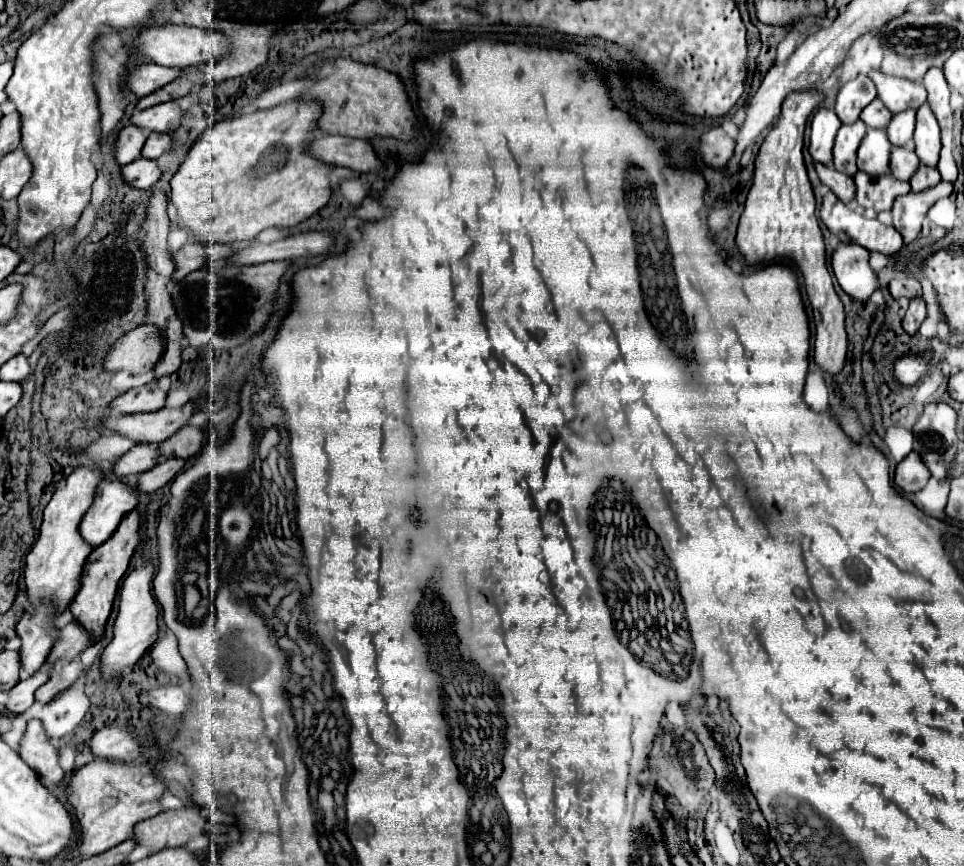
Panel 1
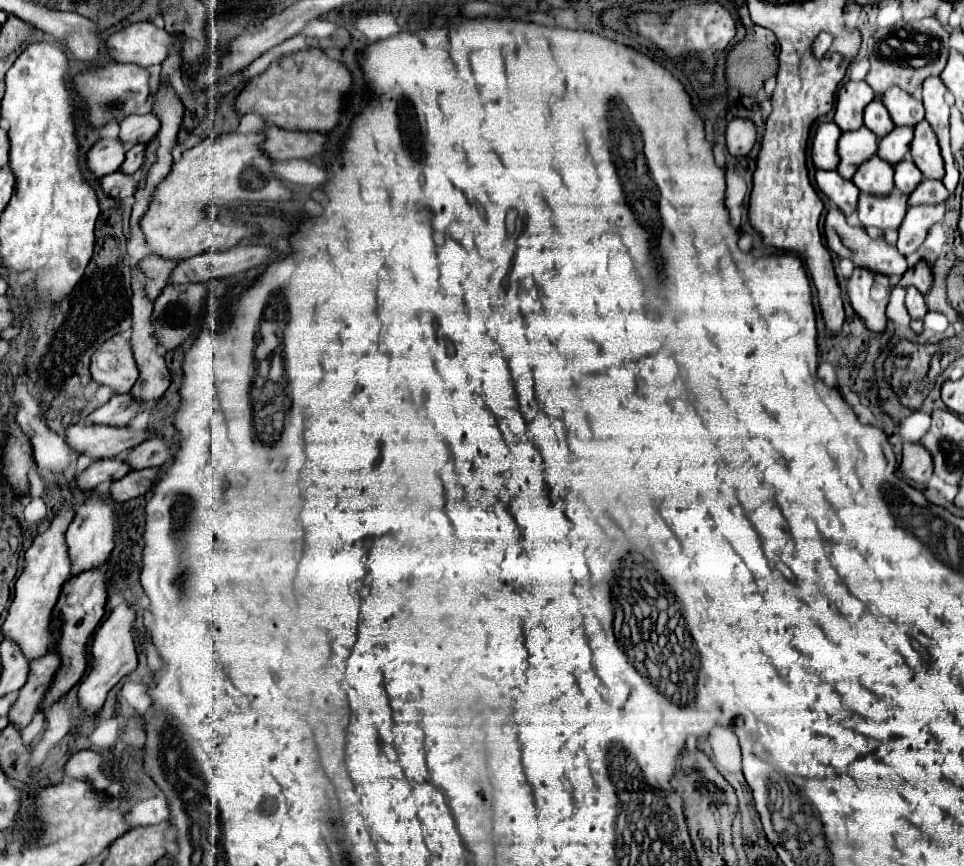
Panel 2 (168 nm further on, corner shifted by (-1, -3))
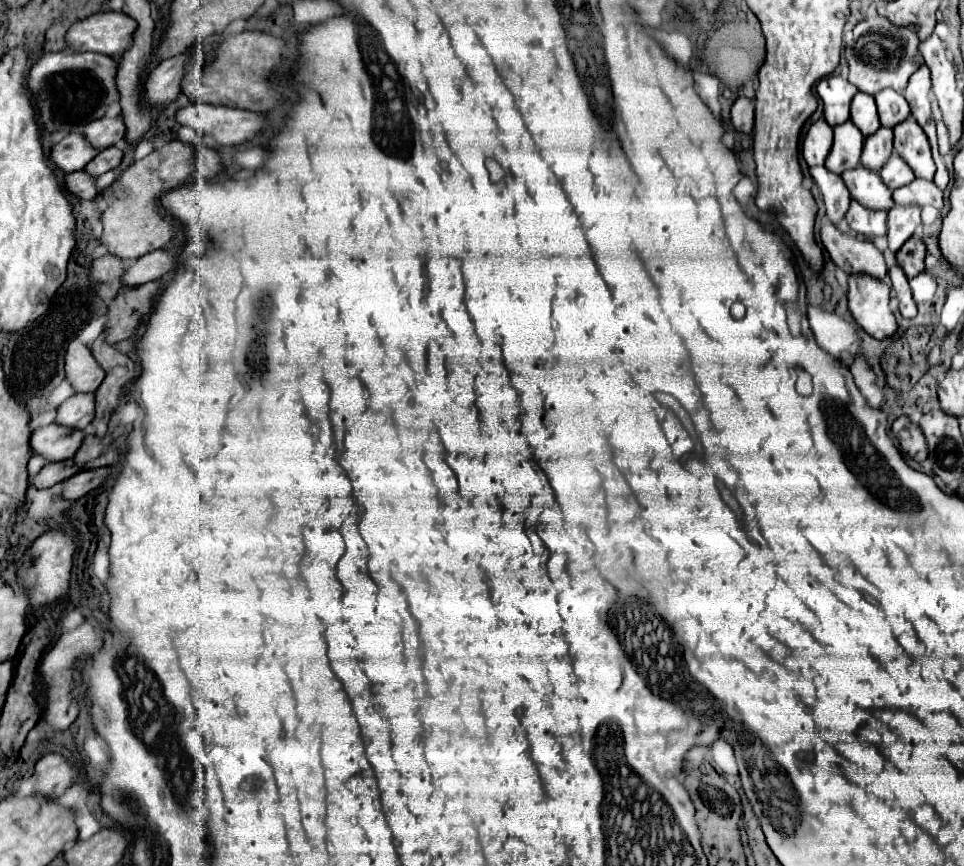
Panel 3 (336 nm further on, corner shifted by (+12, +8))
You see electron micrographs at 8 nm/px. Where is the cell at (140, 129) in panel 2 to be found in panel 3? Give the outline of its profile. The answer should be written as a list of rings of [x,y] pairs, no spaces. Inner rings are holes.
[[[102,117],[84,127],[84,137],[98,149],[106,149],[118,145],[126,135],[126,125],[122,117]]]

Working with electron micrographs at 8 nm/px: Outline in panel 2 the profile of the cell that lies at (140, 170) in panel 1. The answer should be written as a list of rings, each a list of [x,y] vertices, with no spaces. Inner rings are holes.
[[[113,172],[113,174],[107,174],[101,178],[101,188],[107,196],[111,196],[115,200],[125,200],[127,196],[133,196],[137,182],[133,180],[133,176]]]

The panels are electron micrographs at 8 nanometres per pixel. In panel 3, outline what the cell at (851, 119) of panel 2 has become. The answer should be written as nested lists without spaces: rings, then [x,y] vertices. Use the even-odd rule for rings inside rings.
[[[832,75],[816,85],[816,91],[824,103],[824,117],[828,125],[838,125],[850,119],[850,101],[856,95],[856,87],[842,75]]]

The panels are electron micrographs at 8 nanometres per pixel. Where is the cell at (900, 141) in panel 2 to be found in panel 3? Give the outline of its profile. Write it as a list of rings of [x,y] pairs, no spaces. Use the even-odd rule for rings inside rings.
[[[880,127],[874,135],[864,139],[864,151],[862,151],[862,163],[866,167],[874,167],[874,171],[880,171],[882,165],[888,161],[892,153],[892,129]]]

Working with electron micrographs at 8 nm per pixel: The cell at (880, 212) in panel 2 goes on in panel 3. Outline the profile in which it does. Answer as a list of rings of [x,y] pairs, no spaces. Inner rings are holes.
[[[852,199],[846,219],[850,229],[860,235],[874,235],[874,237],[886,235],[886,211],[866,209],[856,199]]]

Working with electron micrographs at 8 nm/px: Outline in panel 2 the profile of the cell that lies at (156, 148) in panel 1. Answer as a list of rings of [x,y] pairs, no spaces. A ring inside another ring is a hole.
[[[143,144],[133,146],[133,148],[125,154],[125,162],[121,164],[119,172],[125,172],[125,174],[135,174],[135,172],[141,168],[141,164],[143,164],[143,150],[145,150],[145,146],[143,146]]]

